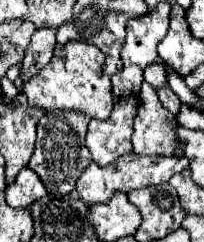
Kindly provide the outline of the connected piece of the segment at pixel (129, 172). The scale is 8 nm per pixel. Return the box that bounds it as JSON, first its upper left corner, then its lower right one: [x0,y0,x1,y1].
[76,153,188,205]

